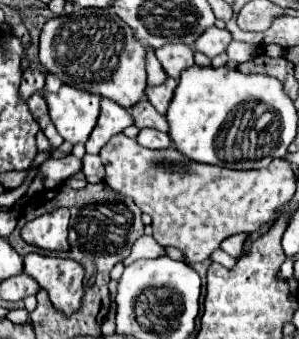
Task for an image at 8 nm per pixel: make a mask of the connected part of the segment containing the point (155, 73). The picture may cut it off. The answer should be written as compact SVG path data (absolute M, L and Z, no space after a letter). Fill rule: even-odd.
M145 47L145 51L147 51L147 59L145 59L145 63L147 63L147 83L149 85L159 85L159 83L163 83L163 79L167 79L167 73L163 71L163 67L161 67L161 63L155 59L155 51L151 49L151 47Z

